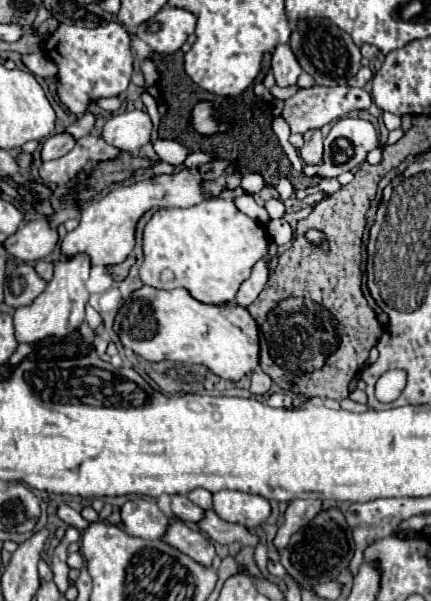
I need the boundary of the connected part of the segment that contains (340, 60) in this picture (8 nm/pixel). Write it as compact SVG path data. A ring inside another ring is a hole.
M299 19L295 23L295 29L291 33L291 51L295 53L301 69L309 73L317 85L331 87L331 85L347 85L351 77L361 67L361 51L353 43L351 35L345 31L339 31L337 25L333 25L327 19Z

